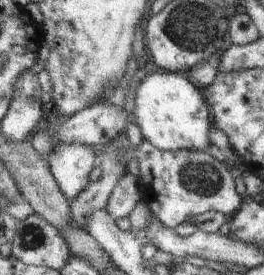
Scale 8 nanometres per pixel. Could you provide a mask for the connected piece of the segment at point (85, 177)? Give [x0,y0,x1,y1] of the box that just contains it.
[46,144,98,201]

